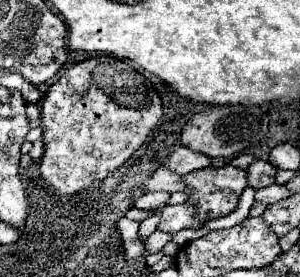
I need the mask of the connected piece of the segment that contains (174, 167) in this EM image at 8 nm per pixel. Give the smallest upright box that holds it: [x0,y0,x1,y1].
[166,147,214,175]

